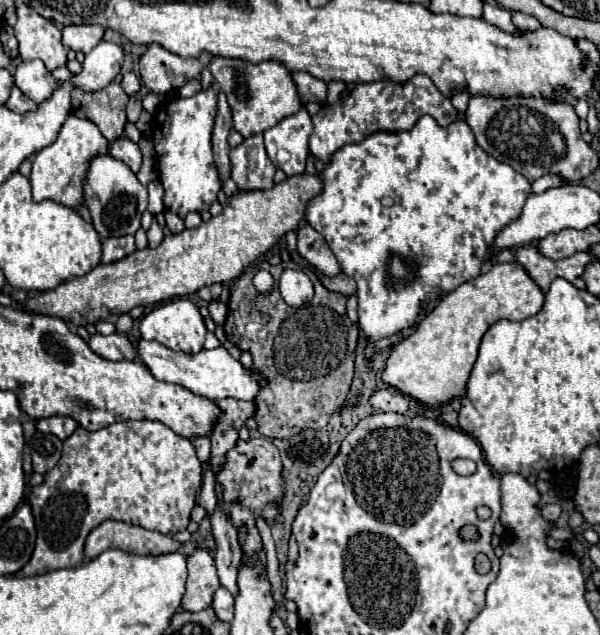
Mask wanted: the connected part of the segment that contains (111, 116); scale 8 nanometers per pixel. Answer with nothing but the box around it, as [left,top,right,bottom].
[73,83,129,141]

